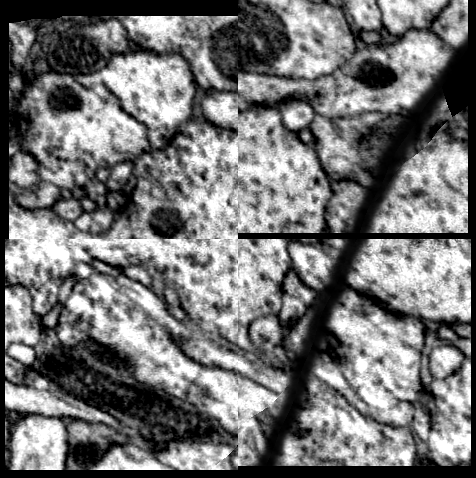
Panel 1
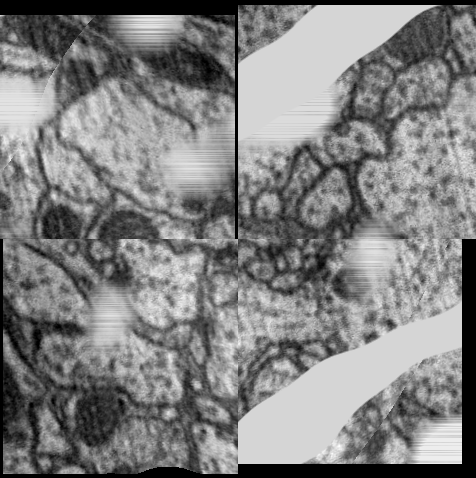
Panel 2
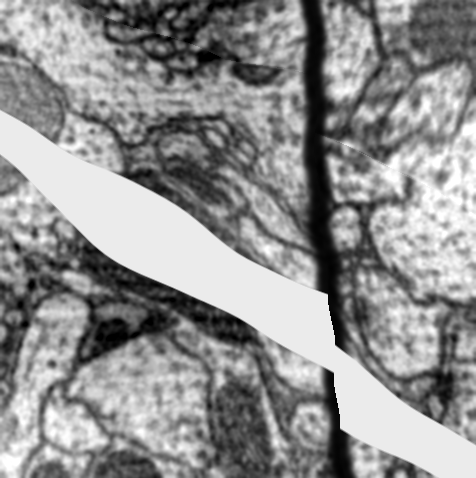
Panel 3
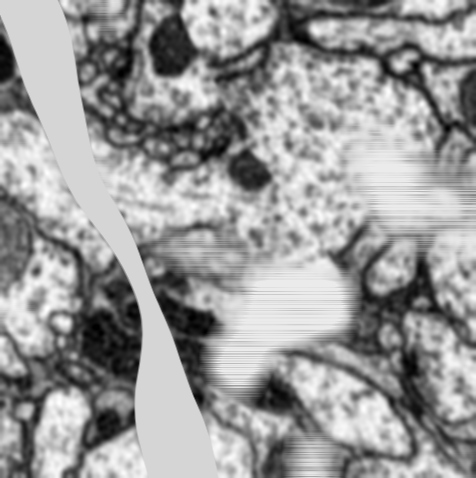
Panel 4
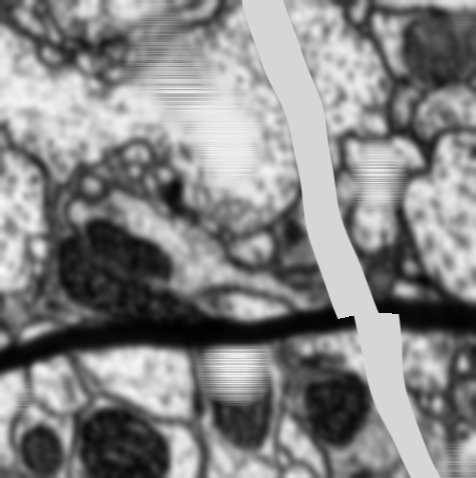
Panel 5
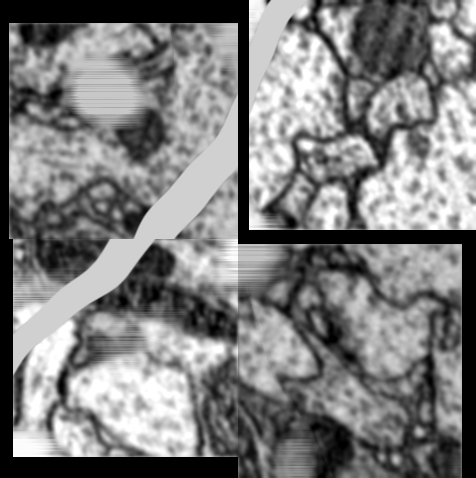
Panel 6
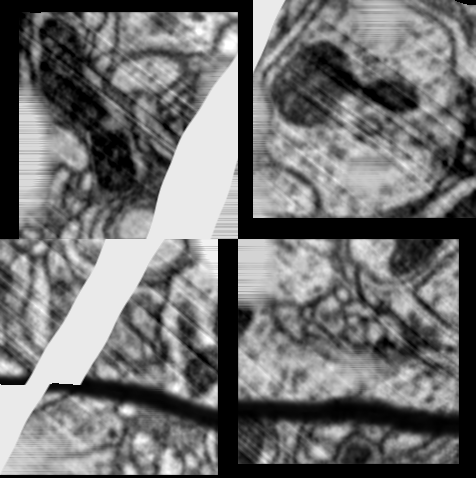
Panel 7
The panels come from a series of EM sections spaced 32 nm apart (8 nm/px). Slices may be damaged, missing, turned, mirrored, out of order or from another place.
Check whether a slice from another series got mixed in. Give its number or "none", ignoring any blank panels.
7

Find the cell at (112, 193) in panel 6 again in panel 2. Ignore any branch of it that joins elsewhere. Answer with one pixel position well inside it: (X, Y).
(317, 349)

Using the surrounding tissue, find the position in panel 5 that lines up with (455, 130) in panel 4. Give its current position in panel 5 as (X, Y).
(403, 82)

